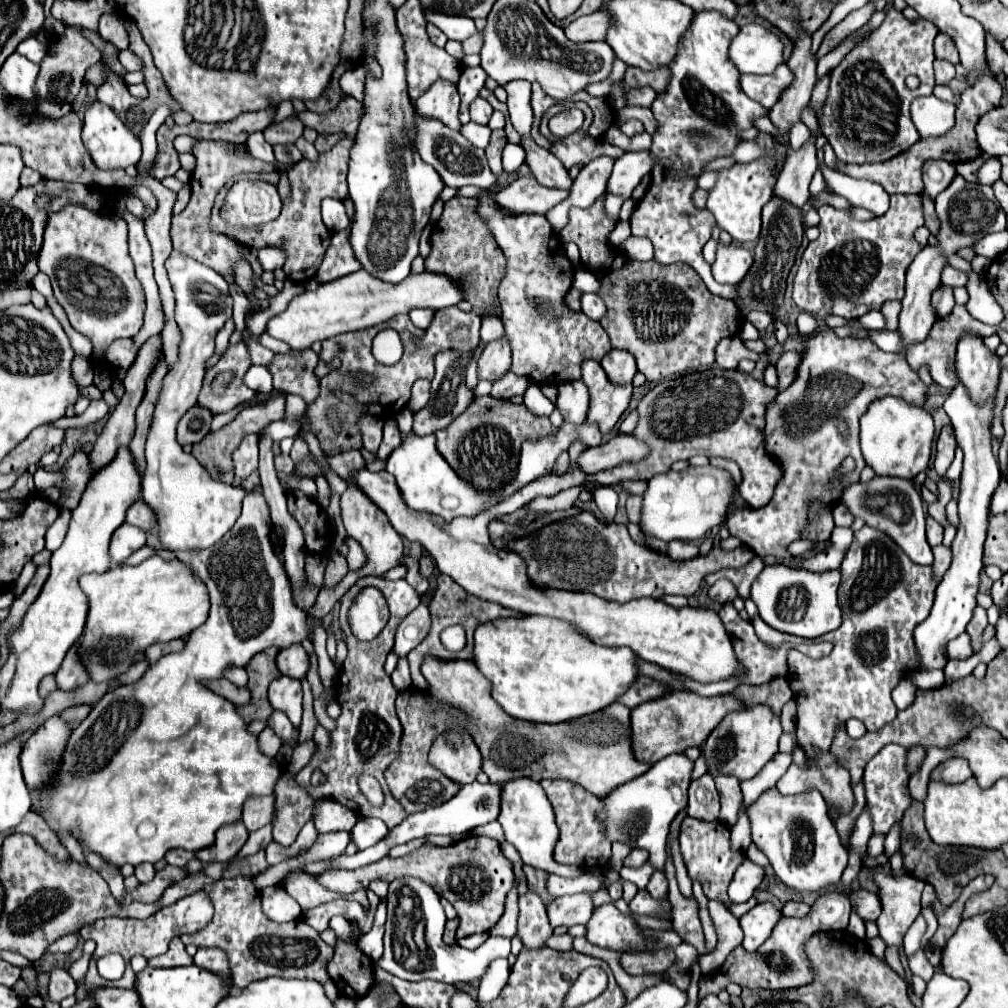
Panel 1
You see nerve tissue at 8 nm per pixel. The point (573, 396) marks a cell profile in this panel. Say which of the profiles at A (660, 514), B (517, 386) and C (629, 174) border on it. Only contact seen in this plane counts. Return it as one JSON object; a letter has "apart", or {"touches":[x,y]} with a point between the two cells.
{"A":"apart","B":"apart","C":"apart"}

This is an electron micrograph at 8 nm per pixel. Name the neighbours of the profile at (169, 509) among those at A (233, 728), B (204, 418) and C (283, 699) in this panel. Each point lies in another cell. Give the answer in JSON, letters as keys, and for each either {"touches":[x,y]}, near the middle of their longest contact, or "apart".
{"A":{"touches":[222,536]},"B":{"touches":[177,425]},"C":"apart"}

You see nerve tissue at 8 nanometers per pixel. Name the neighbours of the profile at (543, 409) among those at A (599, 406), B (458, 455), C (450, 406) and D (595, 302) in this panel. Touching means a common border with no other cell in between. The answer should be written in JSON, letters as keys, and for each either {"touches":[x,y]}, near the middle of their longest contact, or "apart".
{"A":"apart","B":{"touches":[533,413]},"C":"apart","D":"apart"}

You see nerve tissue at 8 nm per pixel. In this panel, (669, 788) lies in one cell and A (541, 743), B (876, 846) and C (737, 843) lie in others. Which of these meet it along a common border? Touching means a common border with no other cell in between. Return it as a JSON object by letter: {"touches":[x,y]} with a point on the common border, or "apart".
{"A":{"touches":[626,781]},"B":"apart","C":"apart"}

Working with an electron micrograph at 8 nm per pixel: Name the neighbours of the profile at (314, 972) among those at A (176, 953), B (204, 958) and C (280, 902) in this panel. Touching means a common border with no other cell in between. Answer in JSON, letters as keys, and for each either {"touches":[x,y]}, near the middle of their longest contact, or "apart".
{"A":{"touches":[182,942]},"B":{"touches":[224,951]},"C":{"touches":[269,917]}}

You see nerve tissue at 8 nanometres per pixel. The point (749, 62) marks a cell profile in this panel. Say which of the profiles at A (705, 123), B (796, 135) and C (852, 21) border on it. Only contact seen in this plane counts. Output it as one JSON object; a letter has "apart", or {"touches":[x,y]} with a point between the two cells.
{"A":{"touches":[729,51]},"B":"apart","C":"apart"}

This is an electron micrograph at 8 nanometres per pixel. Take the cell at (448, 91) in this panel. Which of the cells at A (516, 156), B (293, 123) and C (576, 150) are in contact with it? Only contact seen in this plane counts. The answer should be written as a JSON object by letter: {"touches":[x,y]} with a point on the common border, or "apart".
{"A":"apart","B":"apart","C":"apart"}

